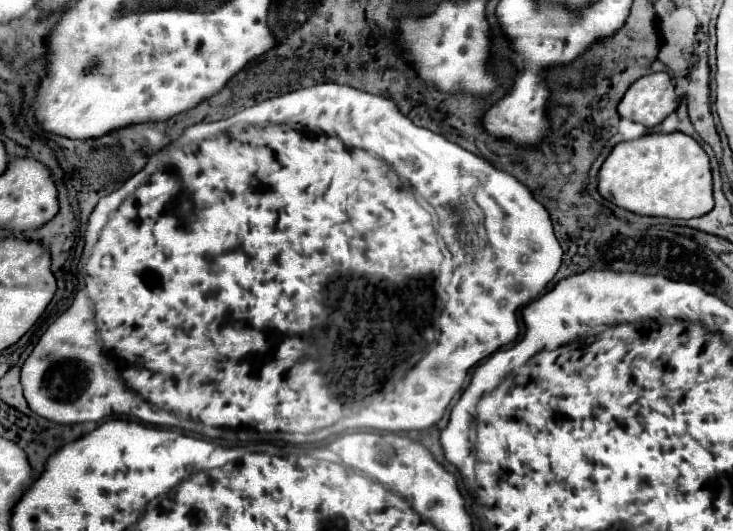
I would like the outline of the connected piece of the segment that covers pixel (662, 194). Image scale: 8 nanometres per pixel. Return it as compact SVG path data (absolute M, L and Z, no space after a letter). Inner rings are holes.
M646 134L620 142L600 168L600 194L620 208L642 216L688 220L714 208L712 166L704 148L688 134Z

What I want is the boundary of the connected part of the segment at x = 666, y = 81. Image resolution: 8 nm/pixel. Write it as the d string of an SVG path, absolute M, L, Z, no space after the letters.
M654 72L638 78L618 104L620 118L640 122L646 128L660 124L666 116L676 112L680 98L666 72Z

